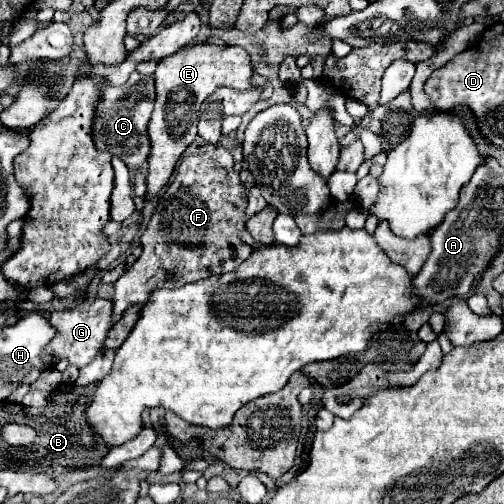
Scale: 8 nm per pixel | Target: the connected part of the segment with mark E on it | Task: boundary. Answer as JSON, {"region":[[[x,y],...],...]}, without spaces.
{"region":[[[200,42],[186,46],[176,54],[158,62],[158,68],[154,72],[156,104],[148,122],[152,152],[148,158],[150,172],[146,178],[146,186],[148,186],[146,196],[154,196],[168,182],[178,158],[188,148],[188,144],[194,142],[194,138],[198,136],[196,128],[198,128],[198,112],[202,102],[218,86],[230,86],[236,90],[254,88],[250,84],[250,76],[252,76],[250,56],[240,46],[218,46],[210,42]]]}

